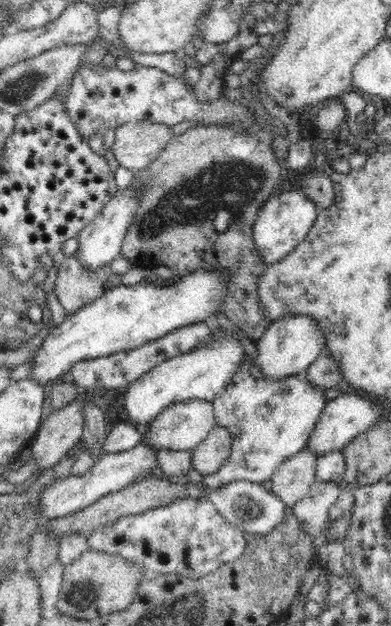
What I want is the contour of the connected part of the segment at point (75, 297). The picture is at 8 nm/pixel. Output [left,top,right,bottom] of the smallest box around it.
[54,247,113,315]

